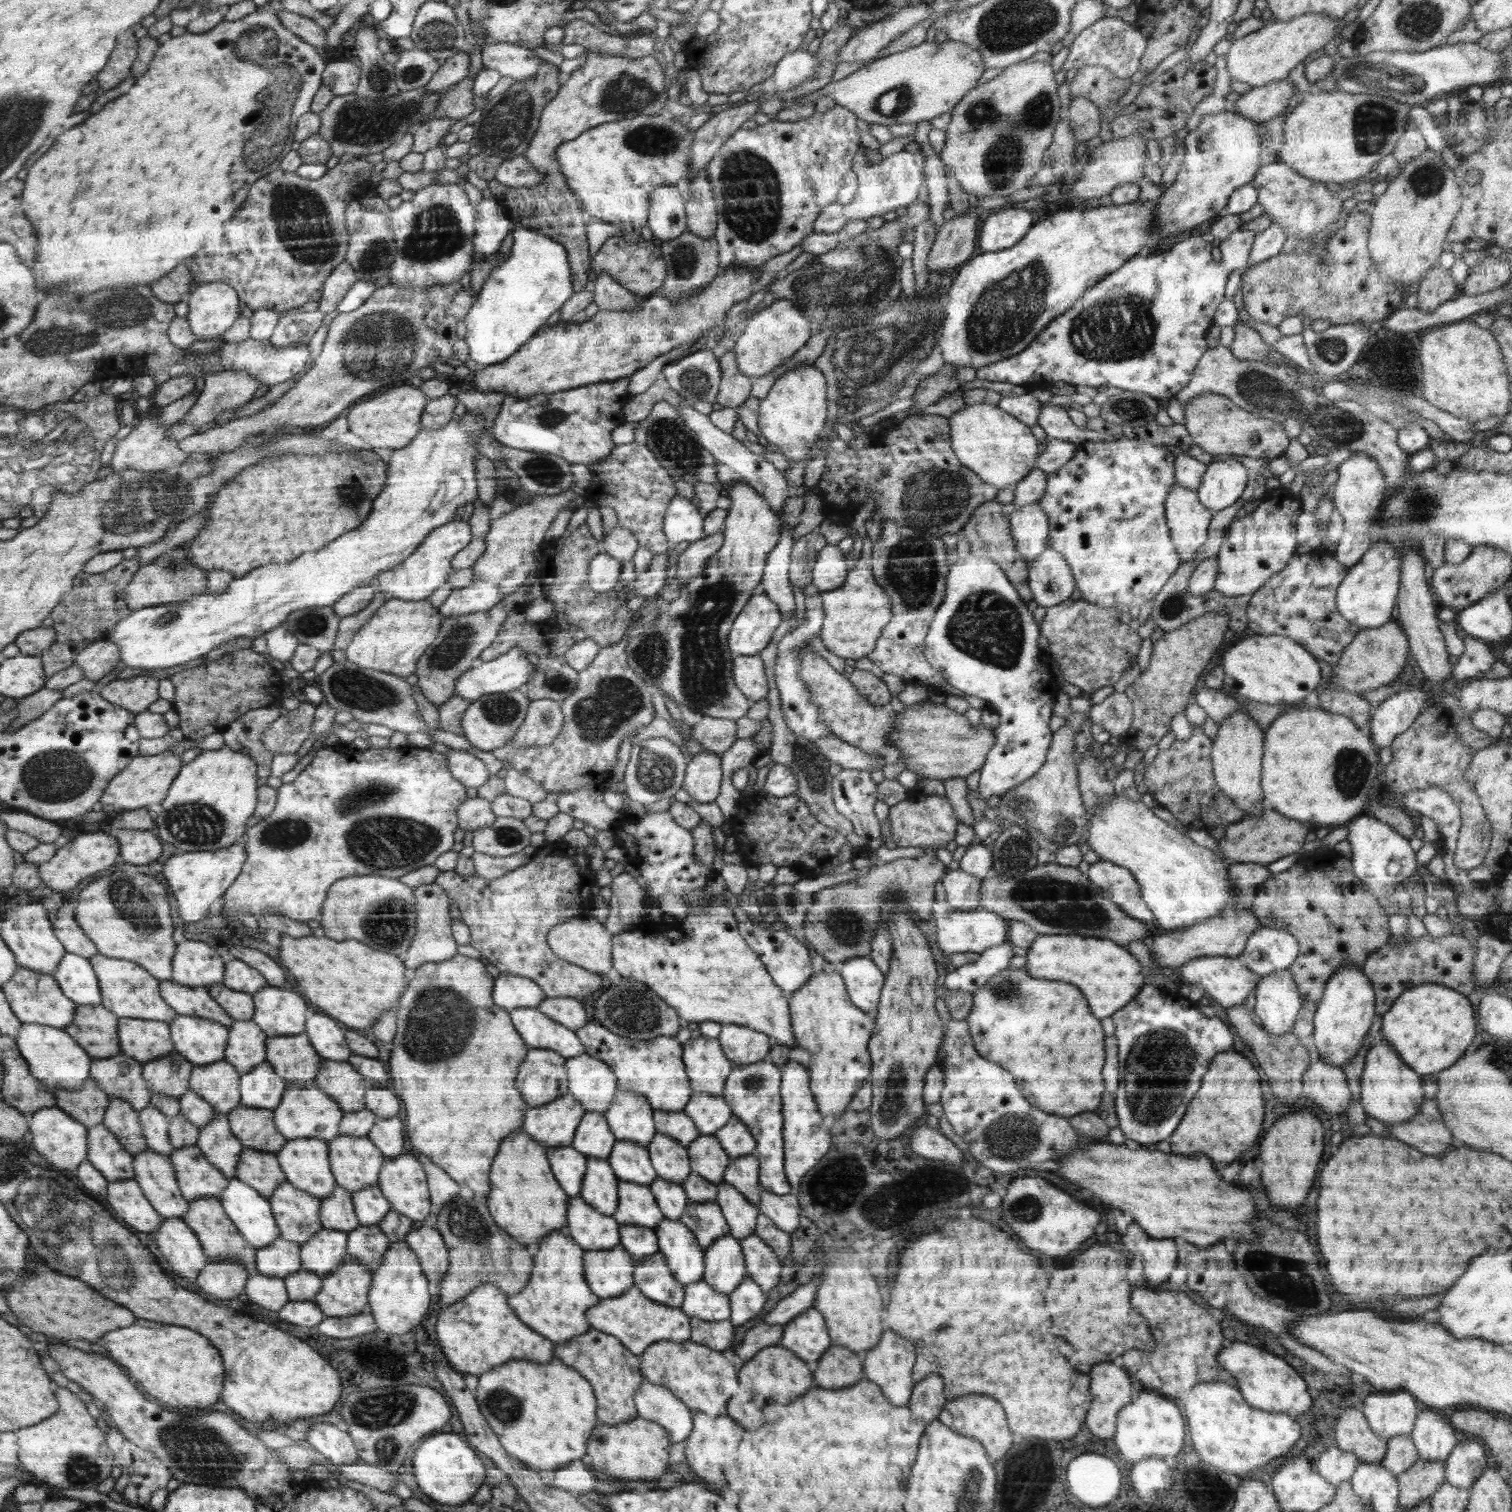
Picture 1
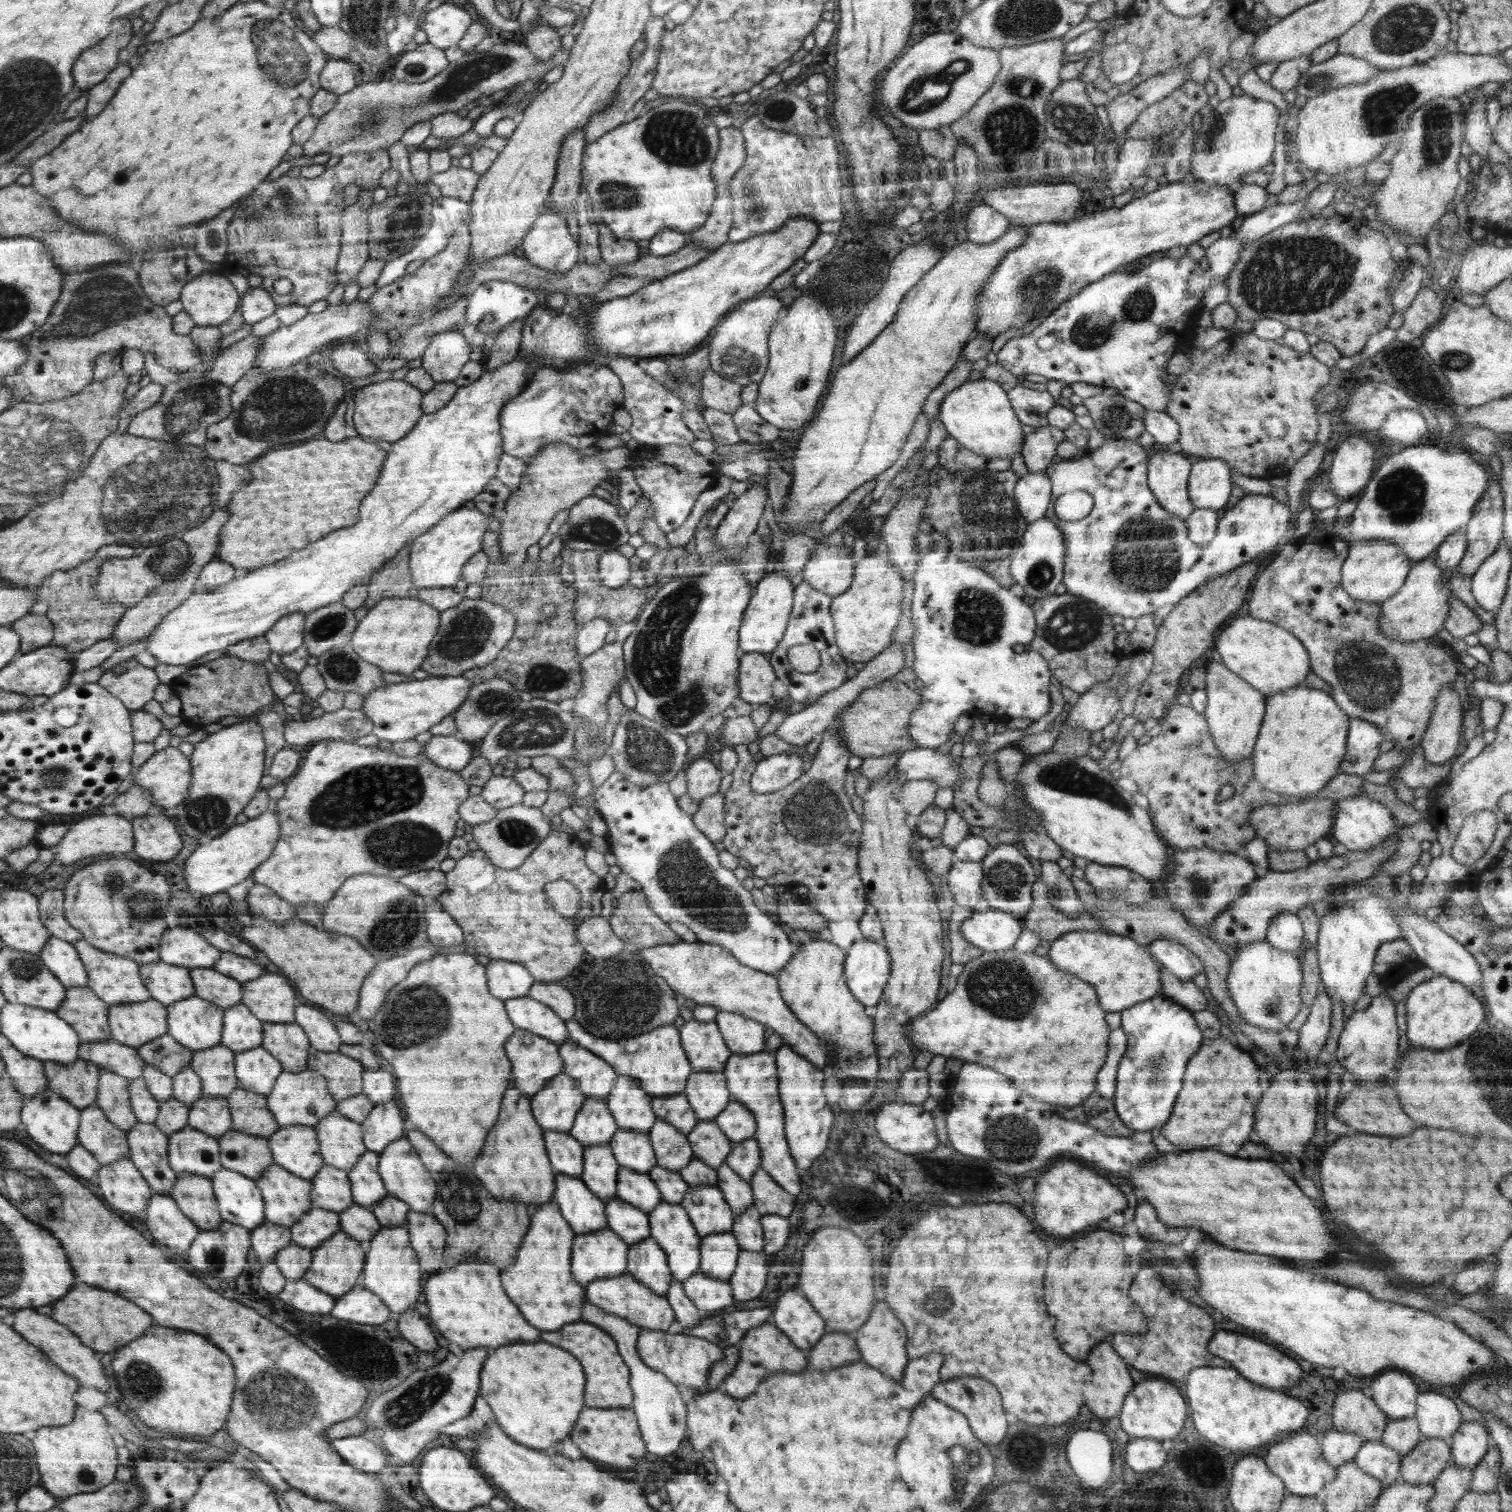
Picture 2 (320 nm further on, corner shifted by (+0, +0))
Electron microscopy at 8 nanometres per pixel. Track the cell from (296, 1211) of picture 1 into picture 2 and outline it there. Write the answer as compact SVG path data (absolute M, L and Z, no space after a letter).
M275 1162L255 1183L265 1202L265 1218L271 1223L291 1227L314 1206L312 1180L300 1178Z

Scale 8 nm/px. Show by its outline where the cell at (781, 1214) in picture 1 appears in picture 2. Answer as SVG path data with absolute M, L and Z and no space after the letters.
M763 1168L749 1180L754 1187L754 1208L761 1215L777 1214L789 1217L794 1208L794 1194L779 1185Z

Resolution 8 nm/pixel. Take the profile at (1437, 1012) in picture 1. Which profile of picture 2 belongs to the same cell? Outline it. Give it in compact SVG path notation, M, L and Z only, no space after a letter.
M1444 975L1433 976L1413 988L1406 996L1406 1036L1414 1048L1450 1048L1476 1032L1484 1020L1481 1001L1461 982Z

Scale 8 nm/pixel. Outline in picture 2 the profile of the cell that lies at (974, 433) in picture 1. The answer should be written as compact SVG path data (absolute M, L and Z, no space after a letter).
M969 379L958 389L952 390L939 408L940 422L960 444L981 458L1011 461L1020 448L1024 437L1022 424L1016 417L1008 394L1002 384L990 379Z

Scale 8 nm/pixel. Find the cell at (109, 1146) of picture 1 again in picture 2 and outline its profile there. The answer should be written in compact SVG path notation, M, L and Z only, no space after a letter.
M96 1104L83 1109L79 1141L101 1166L114 1165L125 1157L131 1158L127 1131L117 1127Z

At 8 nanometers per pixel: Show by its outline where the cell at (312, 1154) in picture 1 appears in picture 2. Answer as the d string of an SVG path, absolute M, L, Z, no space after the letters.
M313 1126L279 1127L278 1132L268 1138L275 1164L300 1178L312 1180L326 1164L319 1147L318 1132Z

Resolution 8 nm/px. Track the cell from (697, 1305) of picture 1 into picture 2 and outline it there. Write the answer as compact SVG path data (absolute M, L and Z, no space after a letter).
M704 1273L692 1275L682 1281L682 1286L686 1296L693 1300L705 1315L724 1312L724 1308L735 1300L729 1280L715 1279Z

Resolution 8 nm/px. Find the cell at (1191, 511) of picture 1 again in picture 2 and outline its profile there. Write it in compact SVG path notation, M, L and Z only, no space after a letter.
M1173 446L1164 447L1170 450L1160 450L1155 454L1149 454L1150 460L1148 460L1147 485L1154 493L1157 501L1168 510L1168 512L1172 512L1172 514L1177 516L1176 518L1180 518L1182 522L1186 522L1186 518L1196 509L1194 504L1190 502L1187 489L1189 474L1194 461L1182 456L1180 453L1174 452Z

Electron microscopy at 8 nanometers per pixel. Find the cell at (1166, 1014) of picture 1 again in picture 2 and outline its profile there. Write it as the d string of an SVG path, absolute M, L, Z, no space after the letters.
M1162 993L1124 1009L1121 1020L1122 1030L1128 1037L1128 1048L1118 1065L1113 1098L1116 1114L1136 1132L1160 1129L1174 1108L1186 1064L1202 1046L1204 1035L1194 1020L1193 1011Z

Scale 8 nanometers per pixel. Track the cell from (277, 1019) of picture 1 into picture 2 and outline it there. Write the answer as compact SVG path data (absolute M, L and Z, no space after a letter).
M264 972L242 986L242 1003L264 1024L294 1023L296 992L284 976Z

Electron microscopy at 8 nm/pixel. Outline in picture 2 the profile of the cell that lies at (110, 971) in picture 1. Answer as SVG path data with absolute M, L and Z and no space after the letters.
M83 939L78 940L78 942L73 945L89 973L88 986L90 986L104 1002L114 1005L134 1004L150 1000L151 993L146 985L144 985L143 977L139 974L140 964L137 963L135 959L100 950L99 947L92 946Z

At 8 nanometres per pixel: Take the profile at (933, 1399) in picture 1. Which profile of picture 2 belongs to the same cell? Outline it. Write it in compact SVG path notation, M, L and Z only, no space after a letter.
M928 1354L926 1357L910 1359L903 1382L908 1382L908 1390L916 1390L920 1398L932 1394L940 1382L940 1368L942 1368L942 1354Z

